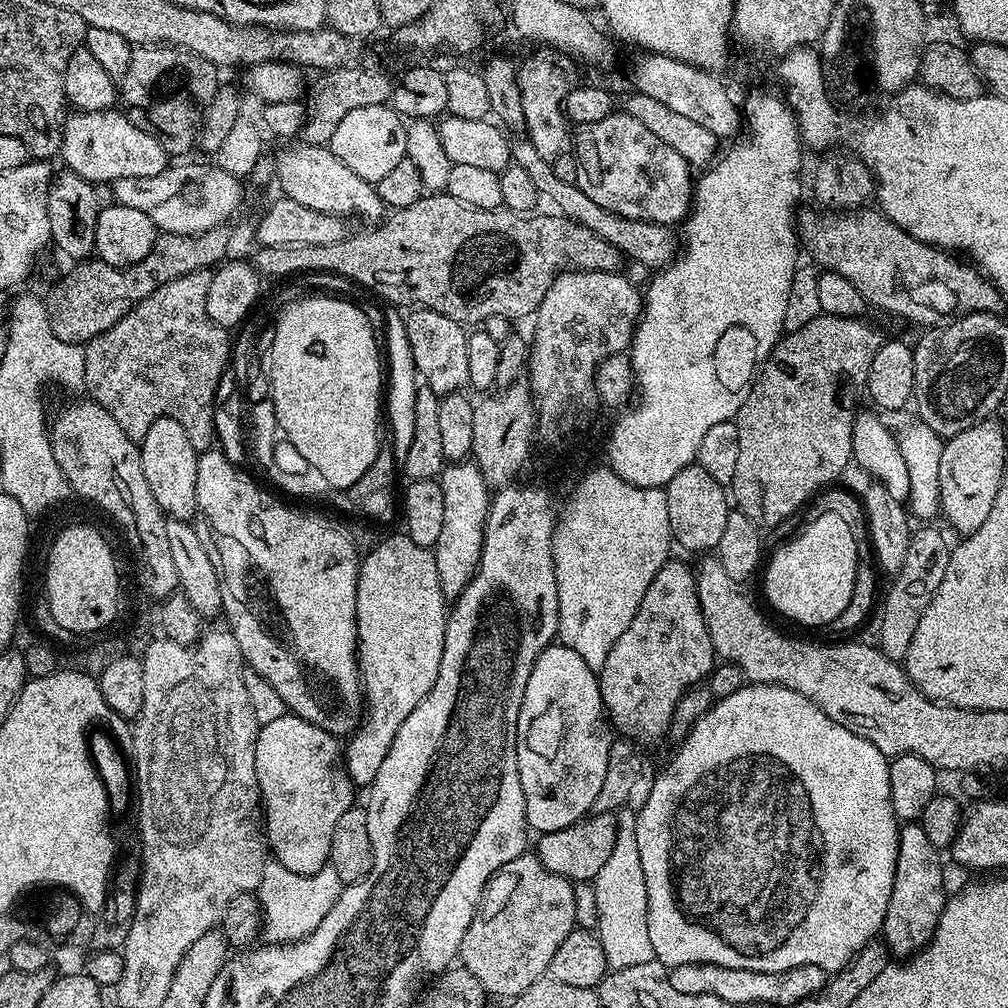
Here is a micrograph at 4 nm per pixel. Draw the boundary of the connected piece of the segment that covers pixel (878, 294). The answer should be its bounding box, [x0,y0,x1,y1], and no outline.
[798,210,1002,326]

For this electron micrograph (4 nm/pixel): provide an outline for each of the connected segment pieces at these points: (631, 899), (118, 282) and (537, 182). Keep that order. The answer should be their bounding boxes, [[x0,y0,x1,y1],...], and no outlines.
[[590,811,654,969],[46,226,229,346],[509,136,678,270]]

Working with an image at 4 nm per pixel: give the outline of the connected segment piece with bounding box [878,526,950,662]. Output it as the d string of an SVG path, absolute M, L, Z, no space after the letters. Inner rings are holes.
M920 526L913 531L910 546L906 546L906 562L902 562L899 572L895 573L888 593L883 593L884 609L880 612L880 641L878 647L886 654L886 658L897 662L903 661L910 650L910 642L914 642L914 630L918 630L918 621L926 614L926 606L934 598L938 590L938 582L942 582L942 574L946 570L946 562L950 562L950 543L936 528Z

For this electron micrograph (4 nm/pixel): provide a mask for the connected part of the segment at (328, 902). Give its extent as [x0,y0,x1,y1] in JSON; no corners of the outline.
[258,860,341,944]

